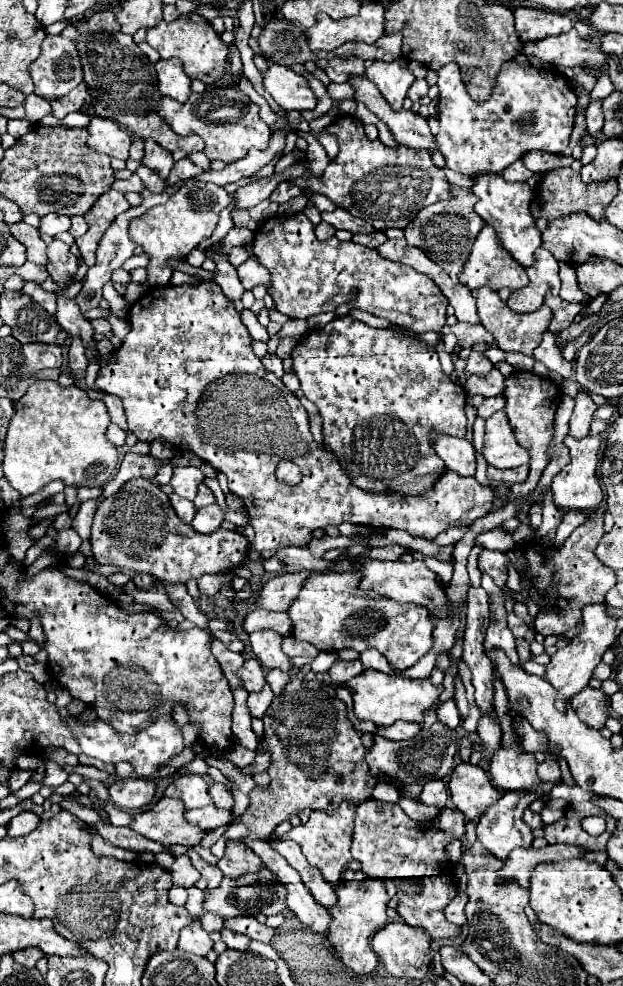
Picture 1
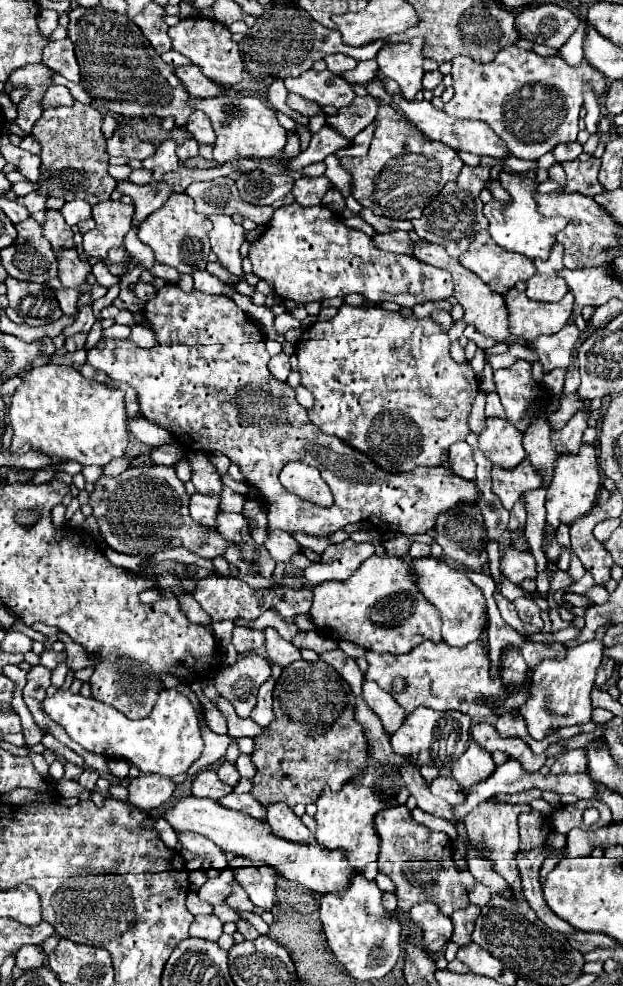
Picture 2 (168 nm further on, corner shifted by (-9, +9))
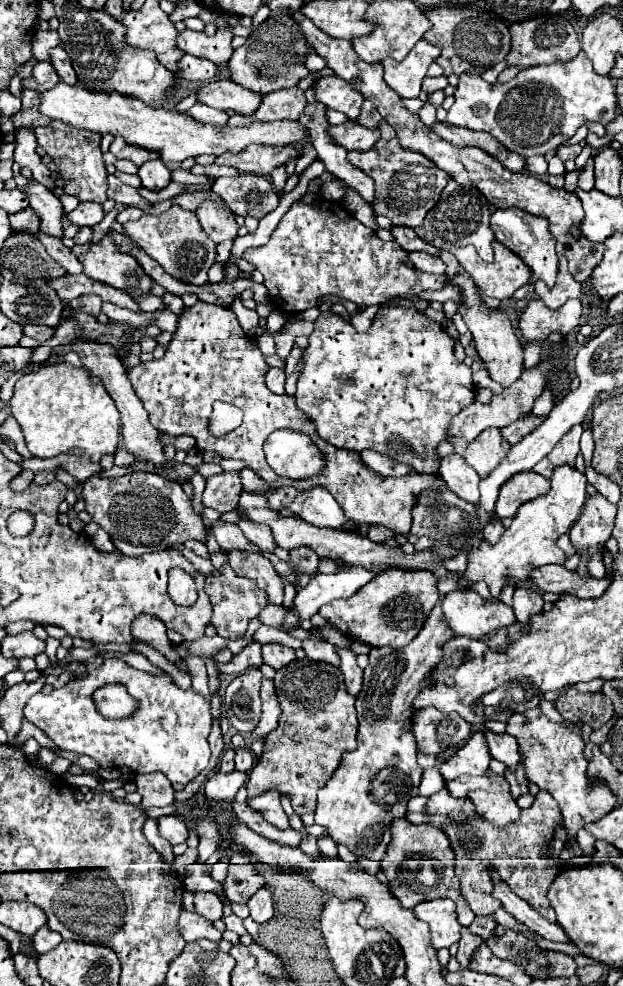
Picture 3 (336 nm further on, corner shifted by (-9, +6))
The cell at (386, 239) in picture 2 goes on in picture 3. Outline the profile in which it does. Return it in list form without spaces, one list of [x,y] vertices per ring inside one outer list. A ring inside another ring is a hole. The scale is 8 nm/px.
[[[409,253],[409,261],[425,273],[445,273],[445,263],[435,257],[435,255],[427,255],[427,253]]]

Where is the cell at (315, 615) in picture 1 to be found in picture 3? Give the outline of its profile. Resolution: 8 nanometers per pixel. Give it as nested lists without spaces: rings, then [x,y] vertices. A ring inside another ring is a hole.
[[[385,569],[377,573],[365,587],[347,599],[335,599],[319,609],[319,615],[343,635],[371,647],[405,647],[423,627],[431,609],[437,605],[437,579],[429,571]]]

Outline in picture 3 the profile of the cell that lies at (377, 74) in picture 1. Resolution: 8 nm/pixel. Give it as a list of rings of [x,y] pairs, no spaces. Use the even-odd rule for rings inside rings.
[[[419,41],[403,61],[395,61],[391,57],[383,59],[385,81],[387,85],[403,99],[419,97],[421,81],[427,75],[427,67],[439,55],[439,49],[427,41]]]

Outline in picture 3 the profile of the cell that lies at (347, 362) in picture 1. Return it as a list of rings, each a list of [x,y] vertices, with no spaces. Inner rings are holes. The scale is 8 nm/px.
[[[381,307],[369,327],[369,331],[359,333],[355,331],[355,327],[349,321],[343,321],[341,315],[325,311],[315,319],[315,331],[309,335],[309,345],[303,351],[303,365],[301,365],[301,373],[297,379],[297,393],[295,393],[295,401],[297,407],[315,423],[317,427],[317,435],[321,439],[325,439],[327,443],[341,447],[341,449],[351,449],[351,451],[363,451],[363,449],[373,449],[393,461],[411,465],[413,471],[421,473],[437,473],[439,471],[439,455],[437,455],[437,445],[441,441],[447,441],[447,429],[451,419],[465,409],[469,403],[475,401],[475,385],[471,379],[471,369],[469,367],[461,367],[461,361],[455,359],[453,355],[453,345],[455,341],[443,331],[443,327],[439,323],[435,323],[433,319],[429,319],[427,315],[423,315],[417,309],[405,309],[405,307]]]

